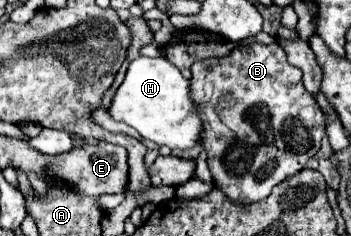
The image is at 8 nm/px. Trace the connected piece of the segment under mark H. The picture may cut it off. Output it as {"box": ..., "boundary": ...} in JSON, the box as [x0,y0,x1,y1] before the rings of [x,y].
{"box":[108,56,202,148],"boundary":[[[140,56],[130,62],[128,72],[120,88],[116,90],[108,114],[116,122],[126,122],[140,132],[144,140],[168,148],[192,148],[200,140],[202,122],[192,110],[192,100],[188,98],[190,82],[180,74],[180,70],[166,58],[146,58]]]}

